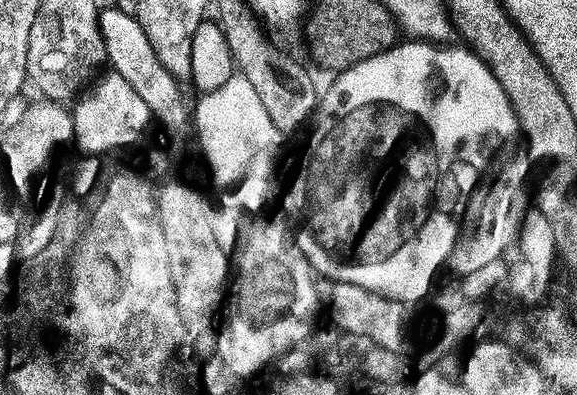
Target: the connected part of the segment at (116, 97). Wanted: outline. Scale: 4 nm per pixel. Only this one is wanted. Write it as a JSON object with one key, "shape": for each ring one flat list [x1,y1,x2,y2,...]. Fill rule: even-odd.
{"shape":[[116,71,101,75,91,83,77,99,73,107,75,145,78,144,81,153,89,157,105,157,116,150,132,148,143,142,154,119,150,108,142,100,138,92,131,88],[77,105,77,106,76,106]]}

